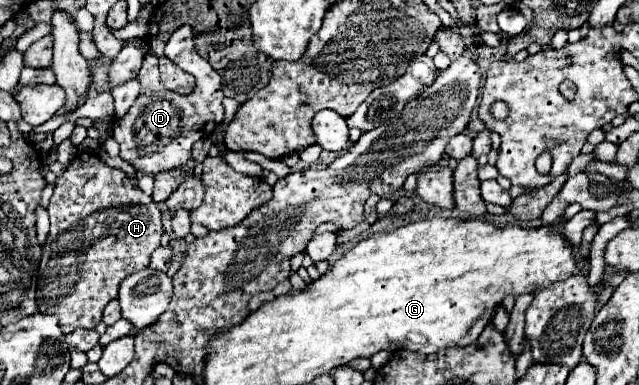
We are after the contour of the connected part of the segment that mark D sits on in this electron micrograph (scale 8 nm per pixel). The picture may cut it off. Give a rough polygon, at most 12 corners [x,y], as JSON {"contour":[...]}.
{"contour":[[181,25],[165,55],[197,87],[175,95],[145,55],[141,93],[115,119],[119,157],[141,173],[191,159],[223,121],[219,73]]}

